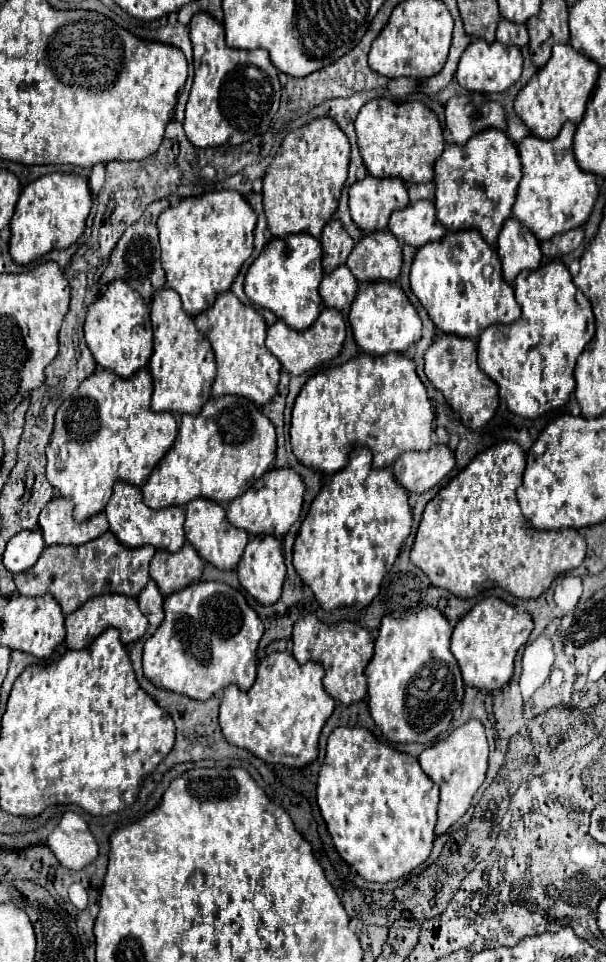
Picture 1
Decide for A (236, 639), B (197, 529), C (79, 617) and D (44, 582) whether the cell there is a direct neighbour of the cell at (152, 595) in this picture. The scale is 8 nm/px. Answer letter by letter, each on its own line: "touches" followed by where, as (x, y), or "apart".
A: touches (163, 617)
B: apart
C: touches (143, 614)
D: touches (143, 587)

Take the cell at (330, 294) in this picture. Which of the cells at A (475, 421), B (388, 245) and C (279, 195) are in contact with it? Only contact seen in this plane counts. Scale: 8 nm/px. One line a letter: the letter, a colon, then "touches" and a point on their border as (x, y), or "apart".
A: apart
B: touches (352, 272)
C: apart

